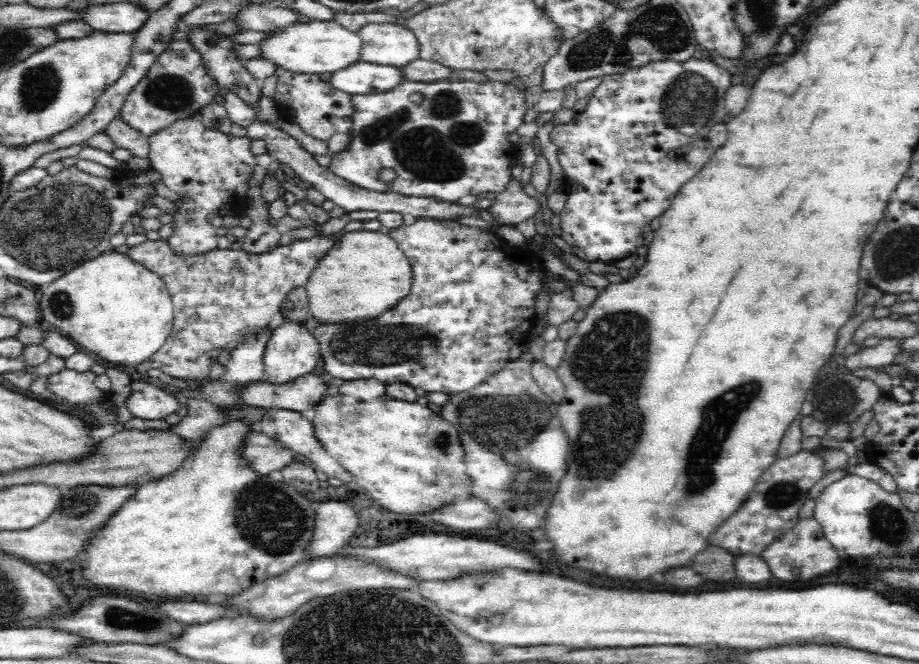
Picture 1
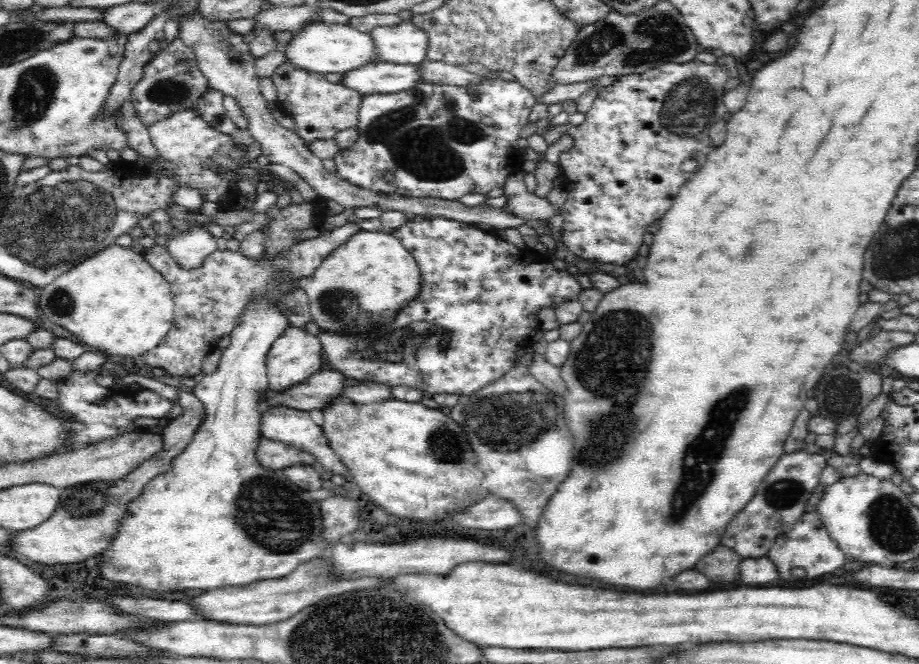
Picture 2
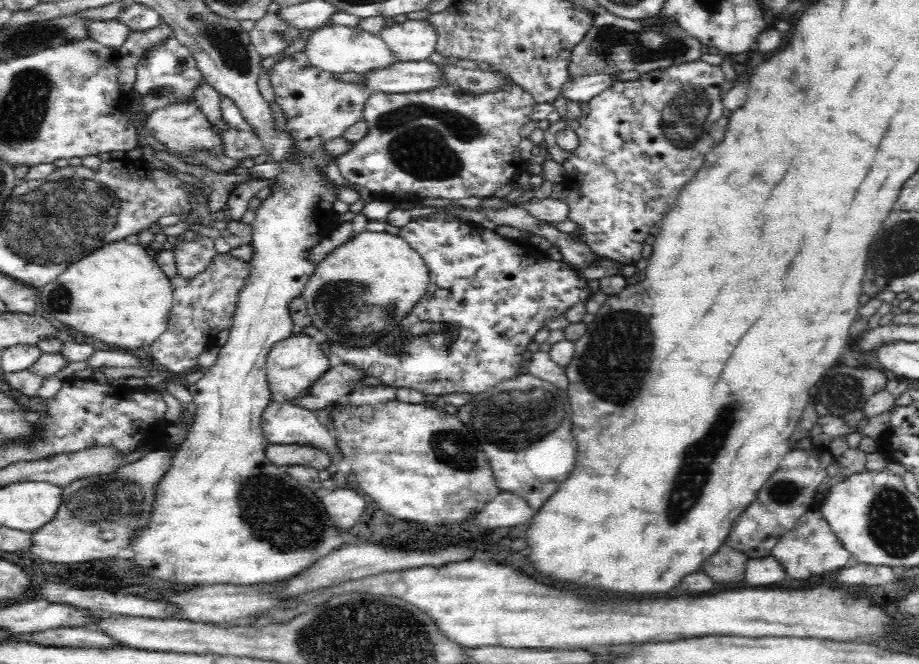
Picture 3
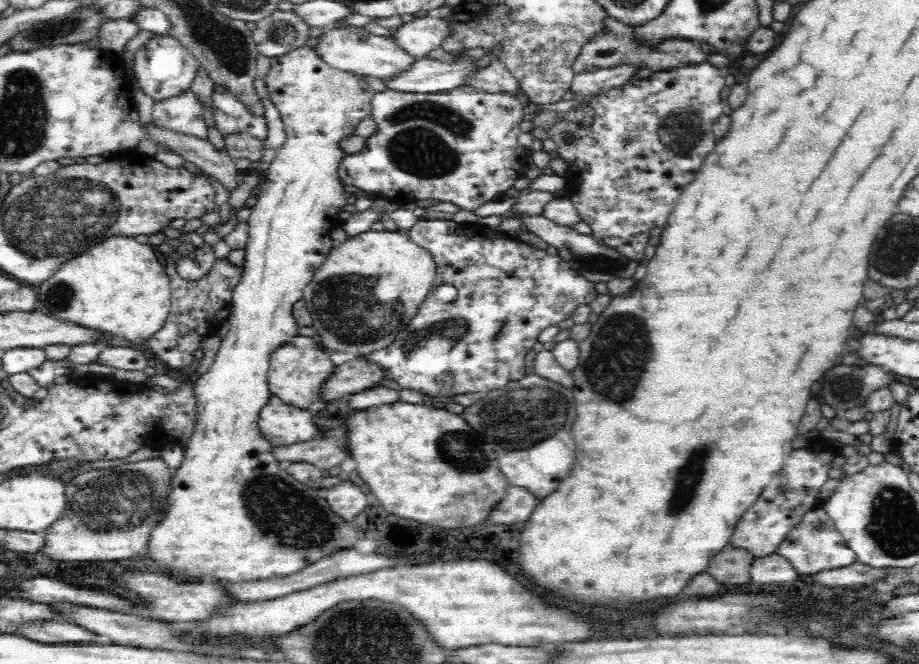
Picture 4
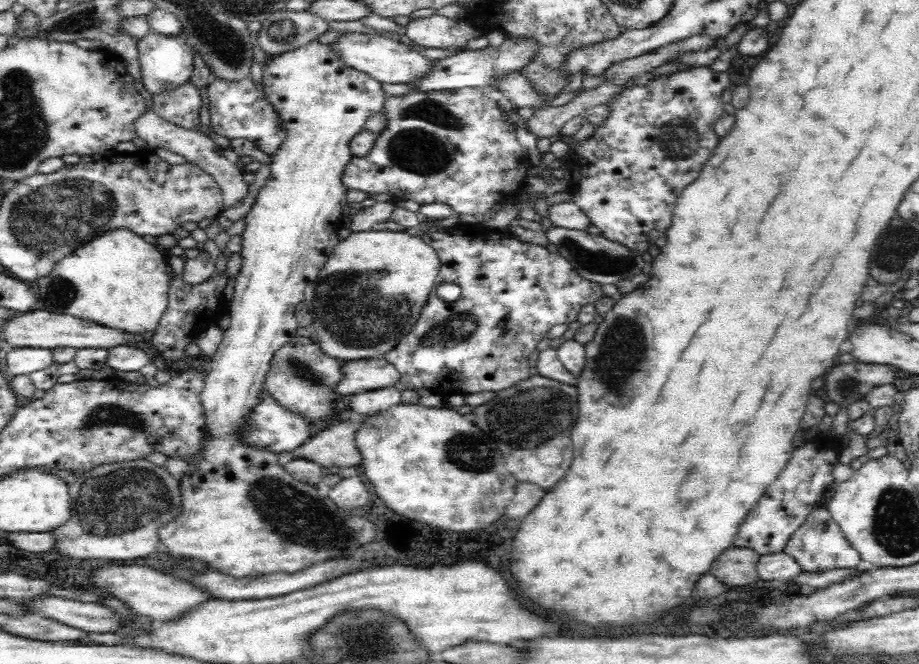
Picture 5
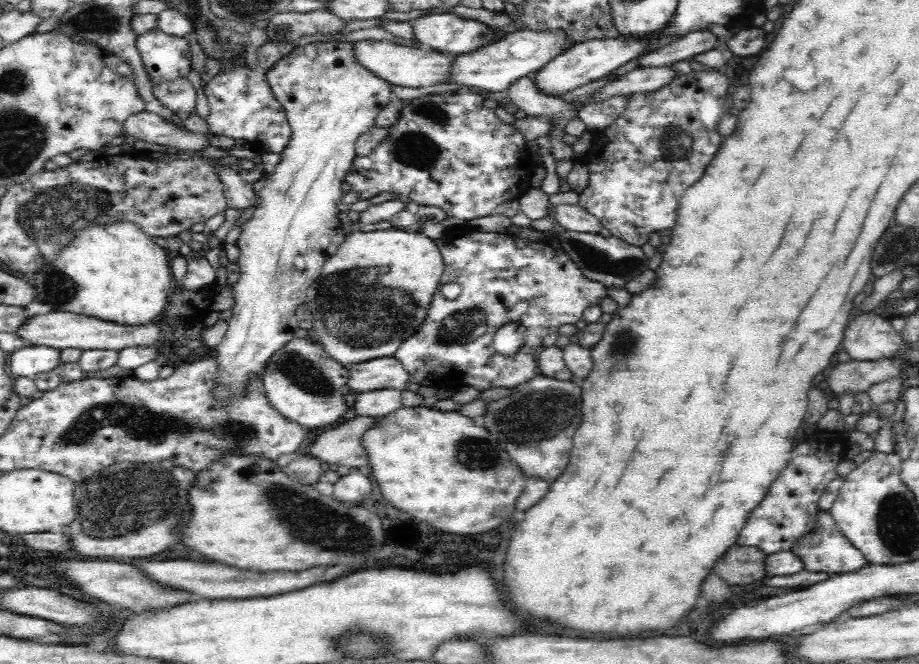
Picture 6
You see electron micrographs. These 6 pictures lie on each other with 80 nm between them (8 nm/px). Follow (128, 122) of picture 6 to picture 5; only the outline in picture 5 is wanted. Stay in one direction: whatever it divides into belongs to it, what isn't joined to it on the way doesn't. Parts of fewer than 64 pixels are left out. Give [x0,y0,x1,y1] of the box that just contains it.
[131,108,248,209]

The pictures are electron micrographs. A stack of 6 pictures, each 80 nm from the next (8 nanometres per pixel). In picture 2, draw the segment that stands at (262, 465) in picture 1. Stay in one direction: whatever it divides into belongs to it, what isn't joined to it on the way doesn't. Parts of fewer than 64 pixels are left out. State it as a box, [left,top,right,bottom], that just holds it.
[256,438,319,470]

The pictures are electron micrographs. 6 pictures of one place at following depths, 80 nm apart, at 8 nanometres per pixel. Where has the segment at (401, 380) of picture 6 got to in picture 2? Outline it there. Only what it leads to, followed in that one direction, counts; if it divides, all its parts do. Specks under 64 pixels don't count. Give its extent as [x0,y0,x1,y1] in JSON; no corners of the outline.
[266,367,350,411]

